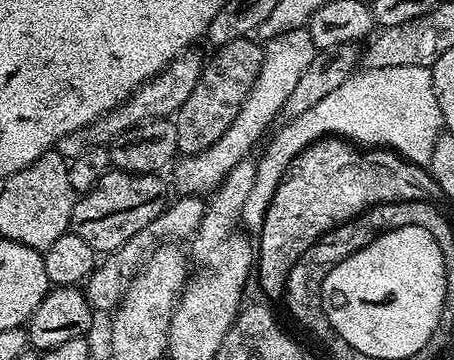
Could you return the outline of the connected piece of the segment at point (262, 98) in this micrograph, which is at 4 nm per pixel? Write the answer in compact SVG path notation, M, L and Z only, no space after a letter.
M305 29L281 33L266 40L261 73L257 73L257 81L249 97L241 105L241 113L237 113L233 125L229 125L223 136L213 145L209 145L209 149L196 155L184 155L174 164L175 183L183 190L180 192L184 196L199 197L214 191L229 173L229 169L233 169L239 161L252 154L251 150L254 149L255 142L266 133L267 126L279 119L279 110L281 105L285 105L285 97L289 97L289 93L293 93L293 85L301 81L301 73L305 73L309 61L313 61L316 50Z

